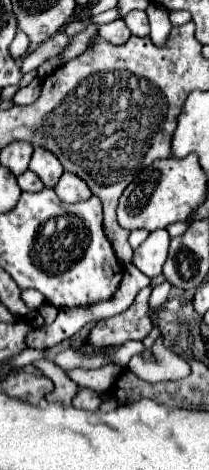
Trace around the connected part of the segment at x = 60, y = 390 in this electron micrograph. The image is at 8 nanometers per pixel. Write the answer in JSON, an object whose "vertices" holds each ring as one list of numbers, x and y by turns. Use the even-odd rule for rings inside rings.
{"vertices":[[35,361,33,365,35,365,39,371,43,371,43,375,47,375,47,377,53,381,53,385,55,385,53,395,59,397,59,401,61,401,63,405,69,405,71,399,73,399,73,395,75,395,75,391,77,391,77,383,71,381,71,379,67,377,67,373,65,373,59,365,55,365,55,363,51,363,51,361]]}

